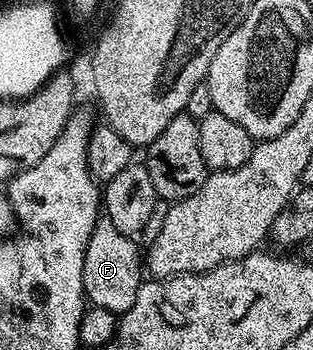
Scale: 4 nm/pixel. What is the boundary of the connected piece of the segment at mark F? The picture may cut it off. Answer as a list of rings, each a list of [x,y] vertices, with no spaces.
[[[107,217],[97,220],[94,233],[87,242],[86,257],[83,258],[83,289],[91,306],[108,309],[117,315],[132,307],[142,282],[142,255],[141,252],[139,255],[135,243],[131,236],[115,228]]]

